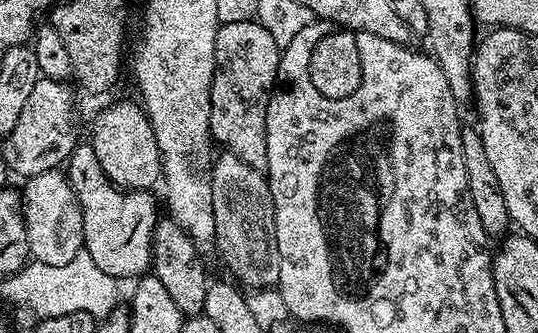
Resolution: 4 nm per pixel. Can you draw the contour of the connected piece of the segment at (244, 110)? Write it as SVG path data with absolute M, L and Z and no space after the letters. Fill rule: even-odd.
M255 19L222 24L215 42L215 72L211 82L211 138L216 144L223 146L228 155L236 155L245 165L266 168L267 134L265 133L265 117L269 109L271 93L275 89L275 78L279 72L281 48L277 41Z

